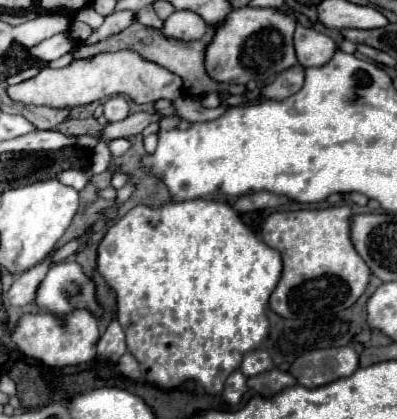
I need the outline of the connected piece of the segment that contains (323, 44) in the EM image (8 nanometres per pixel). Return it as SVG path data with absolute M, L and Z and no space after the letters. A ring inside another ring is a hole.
M302 25L296 27L294 47L296 47L298 63L304 67L326 65L336 53L336 43L328 35L318 33L316 29L302 27Z

